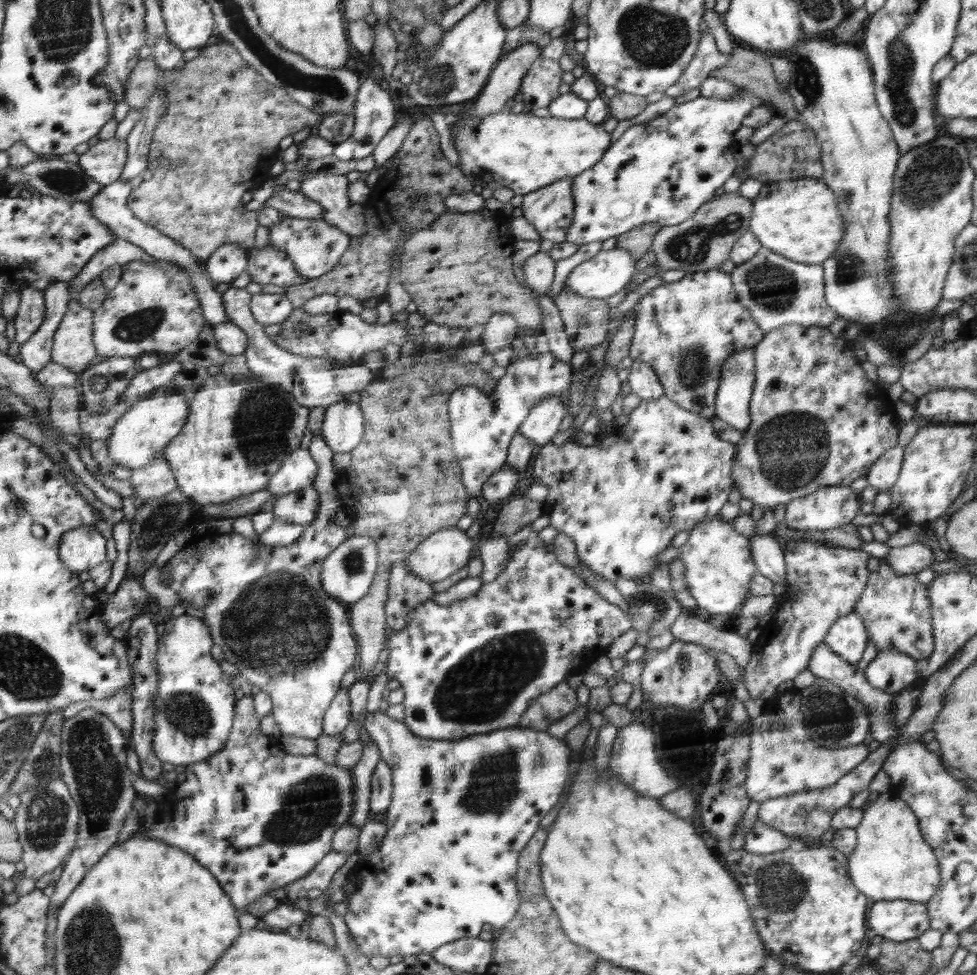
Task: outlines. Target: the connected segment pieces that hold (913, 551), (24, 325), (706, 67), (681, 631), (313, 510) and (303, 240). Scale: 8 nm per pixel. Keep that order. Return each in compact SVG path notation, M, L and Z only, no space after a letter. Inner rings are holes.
M922 543L892 547L888 557L881 560L886 561L898 576L914 575L935 562L933 549Z
M32 285L19 292L20 302L15 316L15 340L24 344L38 330L45 317L45 298L41 290Z
M707 31L703 33L701 38L697 55L689 64L688 70L665 92L665 96L671 96L674 99L677 96L682 97L693 88L698 88L713 70L728 62L729 57L722 55L718 51L712 33Z
M689 610L677 615L670 627L675 640L698 643L707 649L729 654L744 670L750 660L752 642L744 639L736 630L722 630L711 620L702 621Z
M314 487L300 488L276 498L273 515L283 522L306 528L316 519L321 500L322 496Z
M282 211L278 213L279 221L269 227L269 244L286 251L300 276L316 279L338 264L351 241L346 231L328 224L322 218L301 219L284 214Z

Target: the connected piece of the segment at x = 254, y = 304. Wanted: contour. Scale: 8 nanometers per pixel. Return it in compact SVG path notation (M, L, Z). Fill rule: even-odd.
M266 292L251 295L250 308L252 316L263 325L280 324L289 318L294 310L292 301L285 295Z

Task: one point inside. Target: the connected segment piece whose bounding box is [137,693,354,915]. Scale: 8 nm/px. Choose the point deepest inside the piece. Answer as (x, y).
(259, 818)

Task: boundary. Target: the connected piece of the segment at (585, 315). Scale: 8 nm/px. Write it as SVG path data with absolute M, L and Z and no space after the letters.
M562 289L553 299L574 351L589 351L607 337L610 307L606 299L593 299Z

